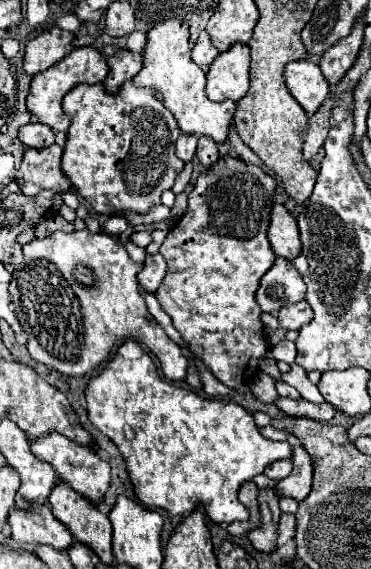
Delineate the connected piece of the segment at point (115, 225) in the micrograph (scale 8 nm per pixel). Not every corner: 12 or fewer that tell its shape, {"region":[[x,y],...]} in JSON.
{"region":[[110,216],[104,232],[120,236],[128,228],[122,216]]}

